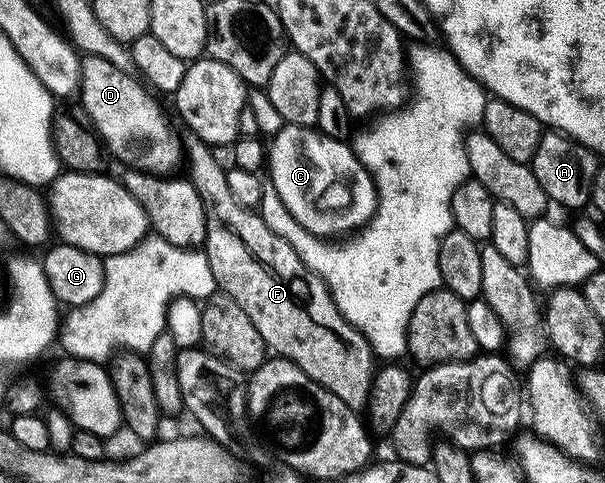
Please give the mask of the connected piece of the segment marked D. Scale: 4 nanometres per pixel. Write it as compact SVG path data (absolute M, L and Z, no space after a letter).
M85 56L81 62L79 97L85 103L92 127L112 159L114 156L119 163L125 164L121 166L134 172L168 177L176 173L173 171L181 162L183 164L183 140L181 144L178 125L169 121L168 114L156 100L158 97L136 75L129 75L133 74L124 68L116 68L103 58Z

